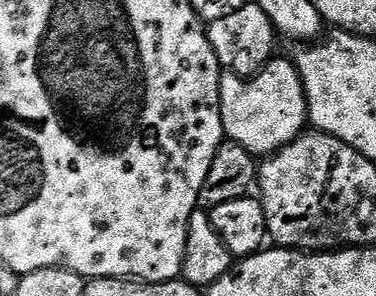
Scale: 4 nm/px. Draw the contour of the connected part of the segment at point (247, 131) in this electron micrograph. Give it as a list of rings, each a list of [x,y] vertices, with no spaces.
[[[281,55],[275,56],[267,62],[252,77],[245,78],[229,71],[223,72],[220,83],[220,107],[227,138],[240,143],[240,147],[244,147],[258,159],[265,159],[271,153],[277,153],[279,149],[292,143],[297,137],[301,137],[308,125],[306,92],[299,66],[295,62],[293,65],[292,62],[285,61]]]

